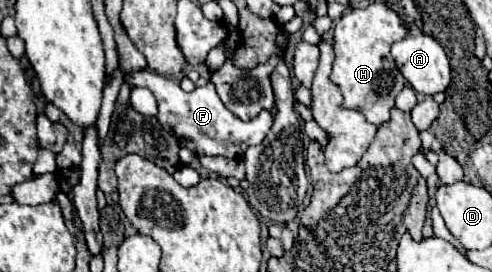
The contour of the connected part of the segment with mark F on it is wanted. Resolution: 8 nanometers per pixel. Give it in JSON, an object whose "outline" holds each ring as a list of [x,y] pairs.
{"outline":[[[148,70],[126,74],[126,82],[130,86],[144,86],[144,88],[152,90],[152,94],[158,100],[158,116],[156,116],[158,122],[164,128],[170,128],[170,132],[174,132],[174,136],[178,136],[178,140],[196,154],[224,156],[224,158],[240,160],[244,150],[248,146],[260,144],[264,140],[266,132],[272,128],[272,114],[268,110],[262,110],[256,118],[252,118],[248,122],[242,122],[240,118],[236,118],[222,104],[212,82],[208,82],[204,88],[196,88],[194,92],[184,92],[178,82],[168,80],[160,74],[148,72]]]}

